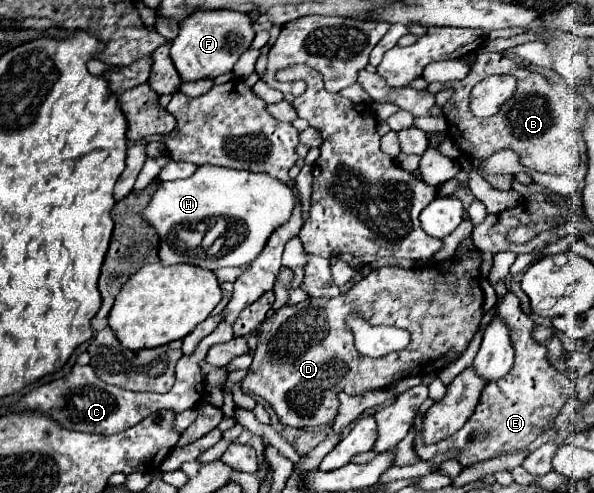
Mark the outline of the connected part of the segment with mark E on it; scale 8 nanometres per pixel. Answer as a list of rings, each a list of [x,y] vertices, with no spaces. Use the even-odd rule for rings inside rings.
[[[508,291],[502,299],[496,301],[494,317],[500,319],[502,323],[506,323],[510,329],[510,341],[512,341],[512,347],[516,351],[512,371],[496,383],[486,383],[470,421],[460,431],[456,431],[454,435],[450,435],[448,439],[440,441],[436,445],[422,443],[420,431],[422,431],[424,417],[418,415],[414,421],[414,425],[418,429],[418,435],[414,439],[414,447],[416,447],[416,453],[420,459],[430,459],[436,453],[444,453],[448,449],[458,447],[462,451],[458,461],[462,461],[466,467],[466,465],[474,465],[476,461],[490,459],[498,453],[520,449],[520,447],[532,443],[542,431],[550,429],[554,417],[562,411],[568,397],[574,395],[574,383],[564,373],[556,371],[550,365],[550,361],[546,357],[546,347],[542,347],[540,343],[536,343],[532,339],[534,321],[522,313],[518,297],[514,293]],[[472,437],[482,437],[482,439],[478,439],[478,443],[472,443]]]

